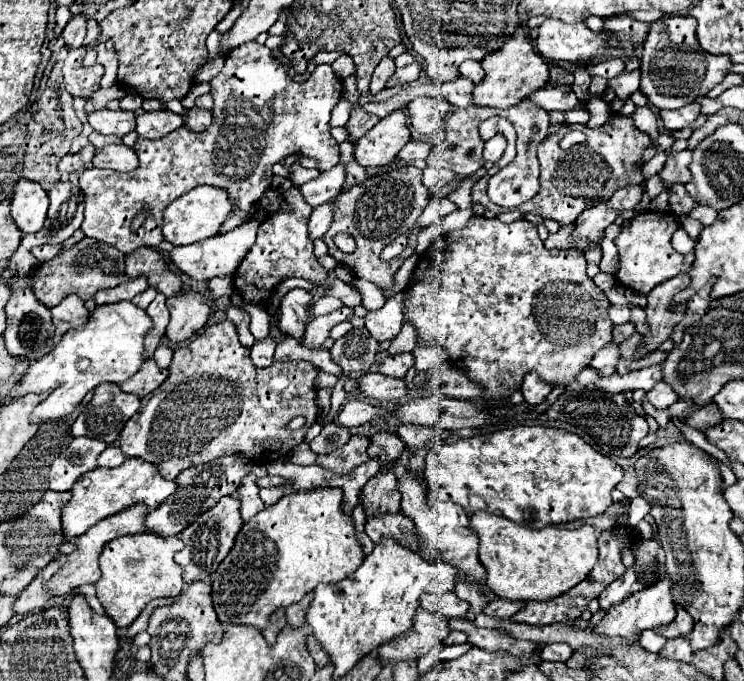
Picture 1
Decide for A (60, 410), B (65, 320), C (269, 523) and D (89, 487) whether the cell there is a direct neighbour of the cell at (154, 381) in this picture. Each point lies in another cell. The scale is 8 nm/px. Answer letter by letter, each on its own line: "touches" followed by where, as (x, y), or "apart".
A: touches (135, 373)
B: apart
C: apart
D: apart

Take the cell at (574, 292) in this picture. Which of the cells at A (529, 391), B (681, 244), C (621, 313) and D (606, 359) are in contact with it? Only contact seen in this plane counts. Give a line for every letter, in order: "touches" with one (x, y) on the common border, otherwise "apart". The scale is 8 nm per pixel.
A: touches (538, 375)
B: apart
C: touches (609, 317)
D: touches (597, 351)

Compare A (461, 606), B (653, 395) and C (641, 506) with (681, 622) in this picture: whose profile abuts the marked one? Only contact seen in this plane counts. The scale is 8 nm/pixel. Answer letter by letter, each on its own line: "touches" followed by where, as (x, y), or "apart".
A: apart
B: apart
C: apart

